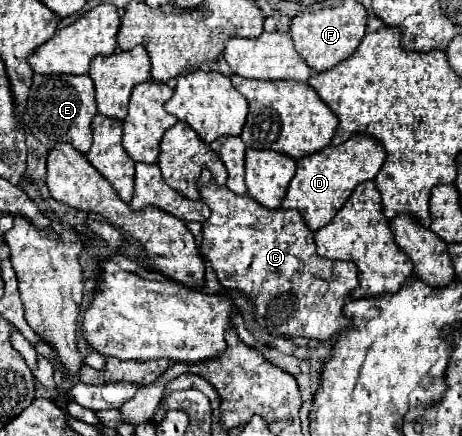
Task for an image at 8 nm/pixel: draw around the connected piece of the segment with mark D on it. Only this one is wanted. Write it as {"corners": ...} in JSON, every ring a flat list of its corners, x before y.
{"corners":[[351,136,341,146,327,146,317,154,297,160,297,174,289,182,287,196,281,202,281,208,297,208,305,224,317,232,343,208,357,184,373,180,385,162,383,146,369,136]]}

